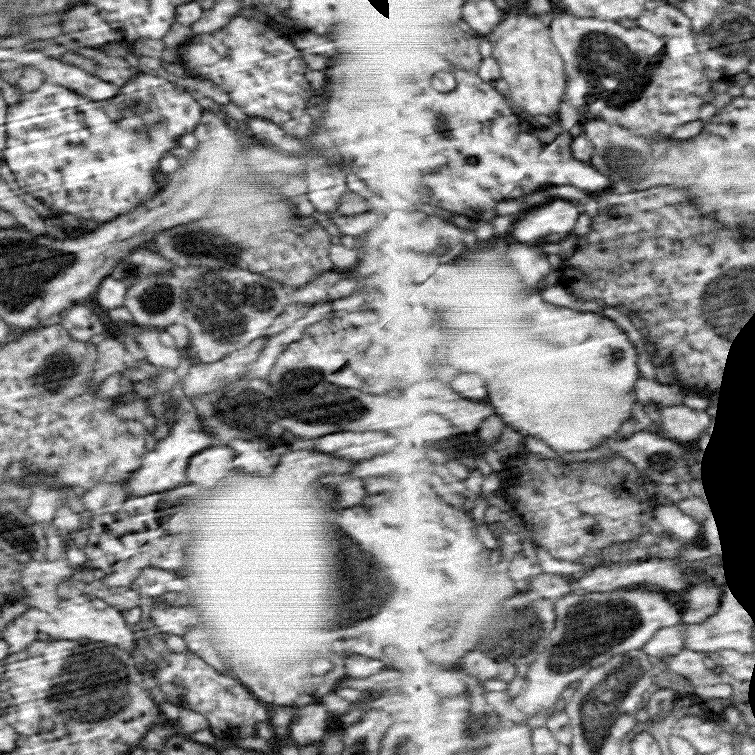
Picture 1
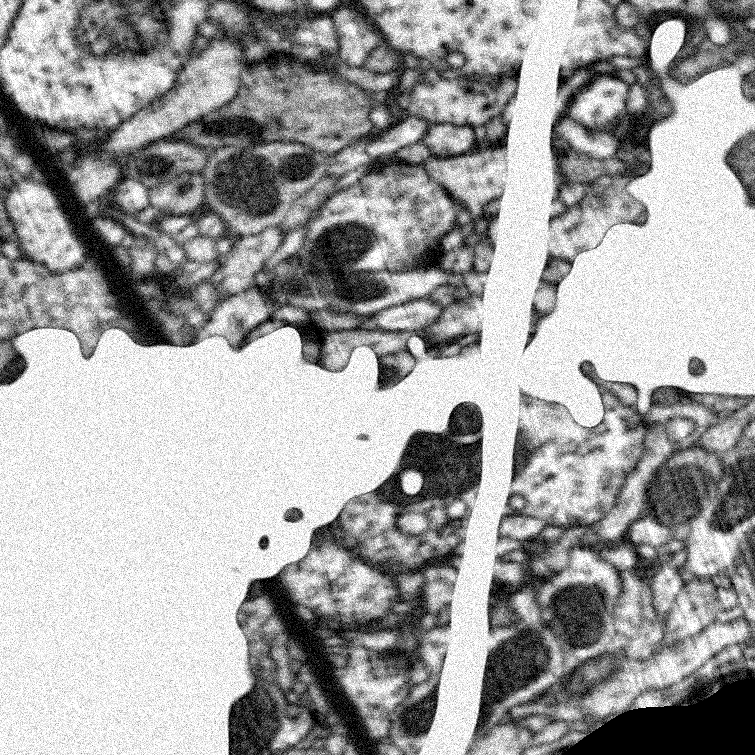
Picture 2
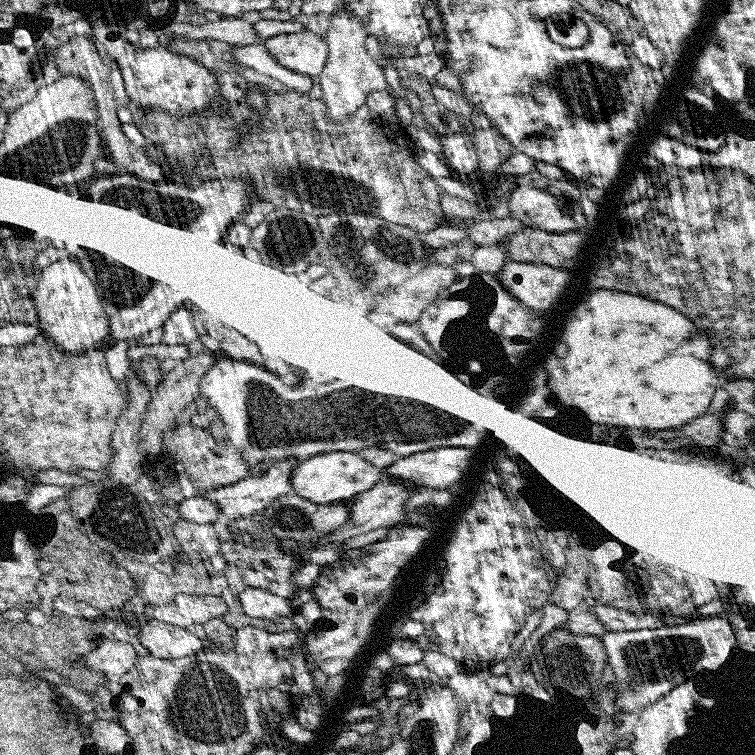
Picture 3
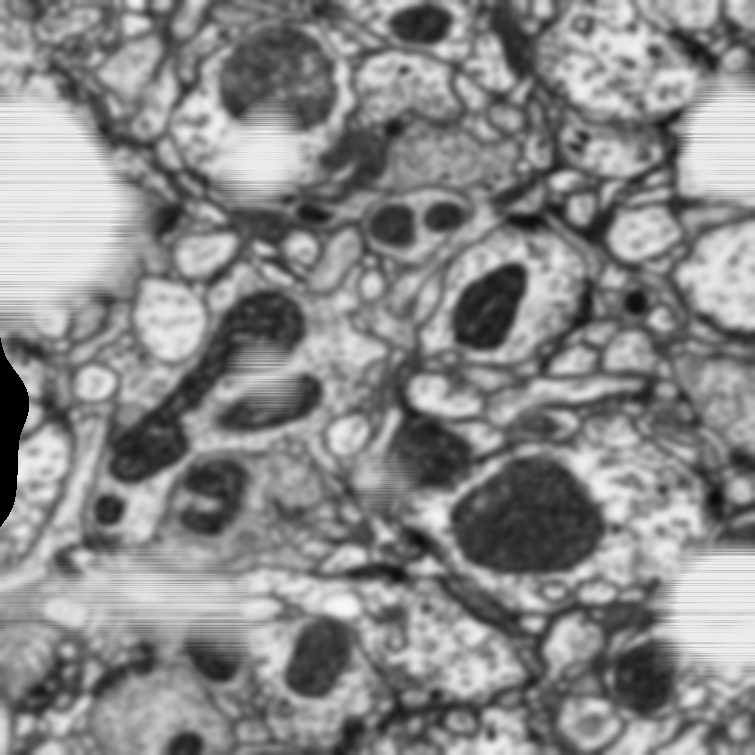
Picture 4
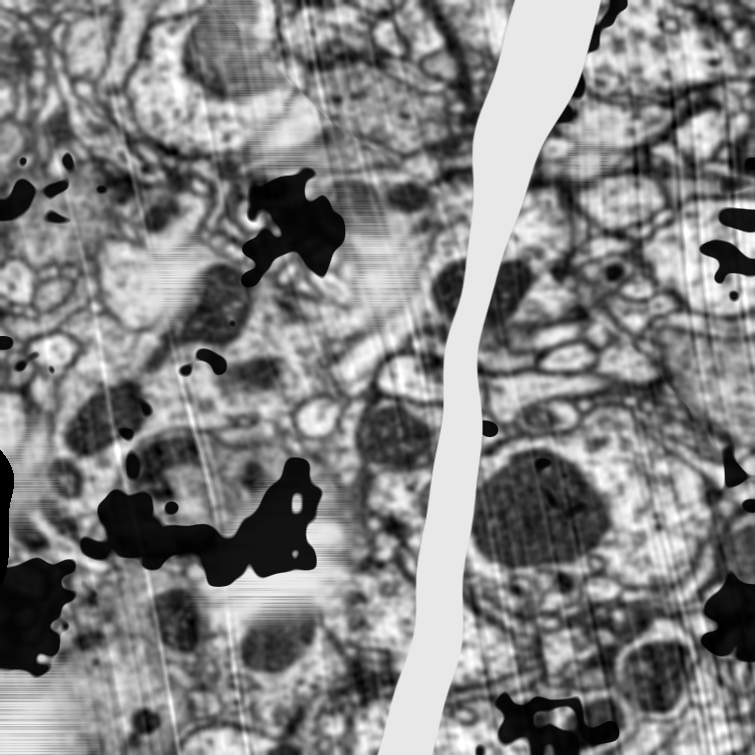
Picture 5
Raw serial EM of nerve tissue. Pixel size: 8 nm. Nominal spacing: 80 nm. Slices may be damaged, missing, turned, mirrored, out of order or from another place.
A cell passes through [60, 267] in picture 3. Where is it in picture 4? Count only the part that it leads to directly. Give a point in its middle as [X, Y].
[170, 322]

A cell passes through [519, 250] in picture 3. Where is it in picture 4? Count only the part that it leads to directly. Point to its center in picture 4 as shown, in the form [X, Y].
[579, 212]

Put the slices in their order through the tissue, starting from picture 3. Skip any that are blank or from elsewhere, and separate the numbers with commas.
3, 1, 2, 5, 4

